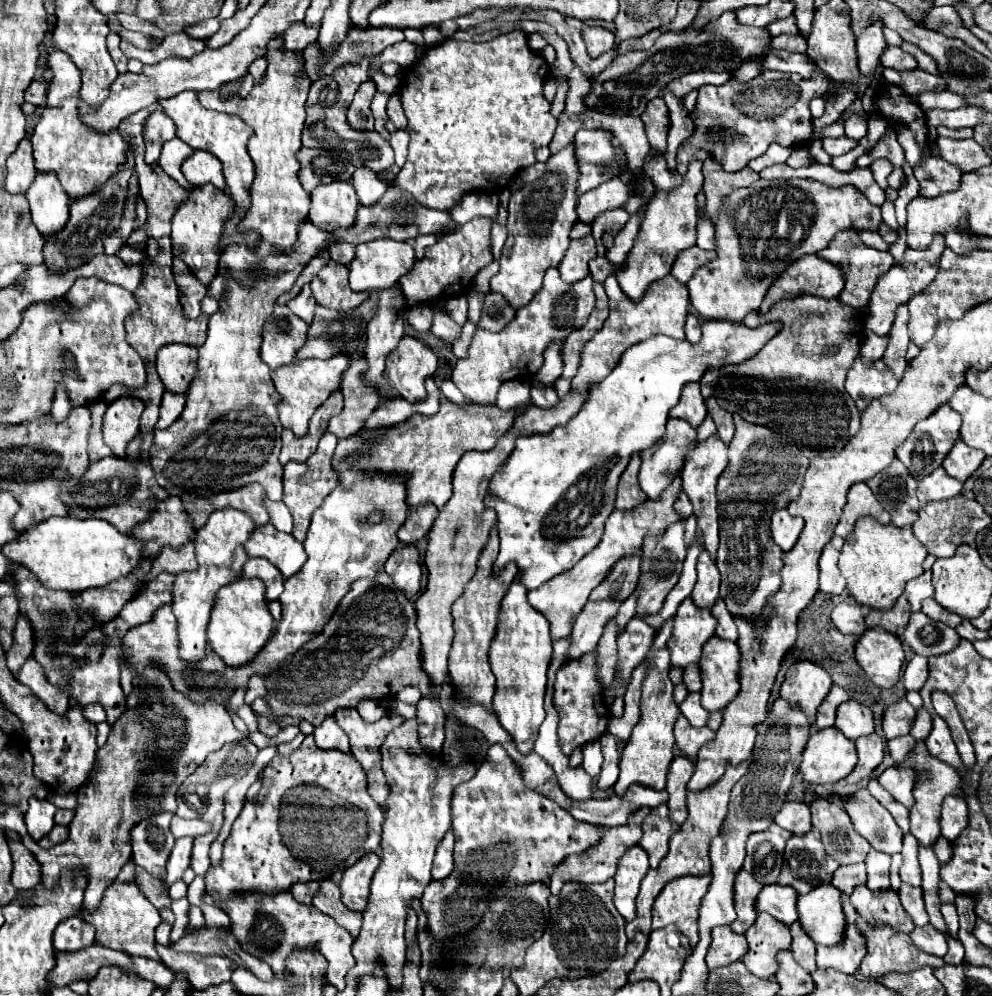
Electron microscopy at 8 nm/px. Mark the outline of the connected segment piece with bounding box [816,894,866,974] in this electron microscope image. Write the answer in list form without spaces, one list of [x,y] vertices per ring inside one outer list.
[[[842,894],[842,902],[844,902],[846,918],[848,918],[844,946],[832,946],[832,948],[818,946],[816,962],[818,962],[818,968],[822,968],[822,970],[834,968],[844,974],[854,974],[860,968],[862,958],[866,956],[866,938],[858,928],[858,920],[856,920],[858,914],[856,914],[856,910],[852,910],[852,904],[848,902],[848,894]]]

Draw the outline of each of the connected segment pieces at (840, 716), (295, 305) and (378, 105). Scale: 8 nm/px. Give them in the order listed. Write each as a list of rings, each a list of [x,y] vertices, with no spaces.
[[[848,700],[838,708],[836,728],[840,728],[850,740],[868,736],[874,732],[874,714],[868,706],[858,704],[856,700]]]
[[[304,286],[304,288],[300,290],[300,294],[298,294],[296,298],[292,298],[292,300],[288,302],[288,308],[290,308],[296,316],[300,316],[306,324],[310,324],[312,318],[314,318],[314,308],[316,308],[316,300],[314,300],[314,296],[312,296],[310,286]]]
[[[376,92],[376,94],[374,94],[374,100],[372,100],[372,112],[374,112],[374,116],[376,116],[376,132],[380,132],[386,140],[388,140],[388,136],[390,136],[390,132],[384,128],[388,98],[390,98],[390,94]]]

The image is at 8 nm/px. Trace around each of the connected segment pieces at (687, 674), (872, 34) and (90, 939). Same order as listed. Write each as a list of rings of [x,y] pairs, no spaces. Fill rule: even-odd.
[[[690,664],[686,670],[684,670],[684,684],[688,688],[688,692],[700,692],[700,686],[702,686],[702,680],[700,680],[700,666],[698,664]]]
[[[878,20],[870,24],[862,36],[858,38],[858,58],[860,58],[860,72],[864,76],[874,74],[874,68],[878,66],[880,56],[886,50],[886,38],[884,38],[883,22]]]
[[[80,916],[68,918],[54,932],[56,950],[62,950],[62,952],[64,950],[80,950],[80,948],[84,948],[88,944],[94,944],[94,930]]]

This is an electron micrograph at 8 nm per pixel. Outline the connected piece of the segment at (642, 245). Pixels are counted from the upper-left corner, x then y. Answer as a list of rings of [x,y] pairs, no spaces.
[[[694,160],[688,164],[688,172],[684,174],[684,182],[678,188],[674,188],[670,192],[658,190],[654,200],[650,202],[646,218],[640,226],[636,240],[634,240],[634,246],[626,256],[626,262],[624,262],[626,268],[616,274],[620,288],[632,300],[640,300],[644,296],[646,288],[654,280],[662,280],[666,274],[670,274],[670,266],[676,260],[680,250],[696,244],[696,220],[698,220],[696,196],[702,192],[702,182],[704,182],[702,162]]]

